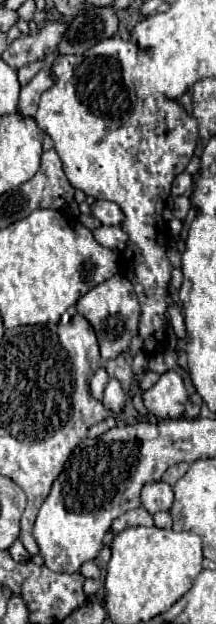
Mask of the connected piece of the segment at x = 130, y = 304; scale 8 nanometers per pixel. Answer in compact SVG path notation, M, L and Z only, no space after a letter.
M113 275L101 285L95 285L77 301L77 311L83 317L87 317L87 321L93 325L103 359L113 359L129 349L131 337L137 333L137 325L139 325L139 301L133 283L127 277Z

